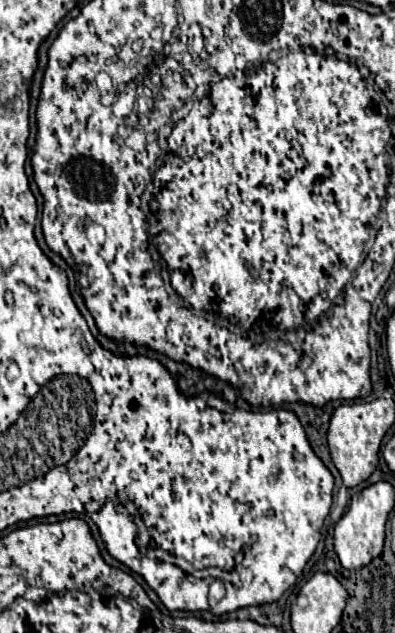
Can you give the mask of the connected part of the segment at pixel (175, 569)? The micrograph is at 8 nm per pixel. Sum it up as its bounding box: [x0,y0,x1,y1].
[145,562,209,610]

